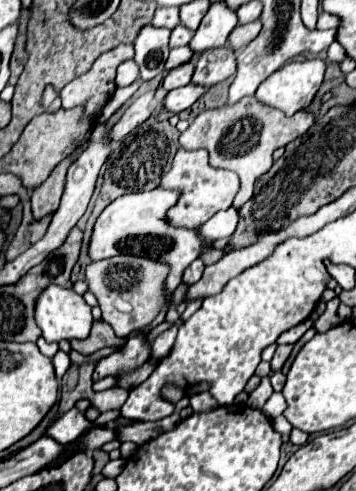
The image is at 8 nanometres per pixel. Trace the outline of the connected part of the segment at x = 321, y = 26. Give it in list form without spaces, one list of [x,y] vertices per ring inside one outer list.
[[[320,13],[316,24],[318,30],[326,30],[331,28],[337,28],[339,26],[339,18],[333,16],[333,14]]]

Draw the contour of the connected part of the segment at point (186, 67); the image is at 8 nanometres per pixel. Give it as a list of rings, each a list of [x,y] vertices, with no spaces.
[[[189,60],[185,64],[179,64],[171,70],[165,72],[163,76],[163,88],[165,90],[173,90],[173,88],[181,88],[181,86],[187,86],[189,80],[191,80],[191,74],[195,70],[195,64]]]

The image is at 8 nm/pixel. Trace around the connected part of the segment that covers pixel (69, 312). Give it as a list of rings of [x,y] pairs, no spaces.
[[[49,284],[35,298],[35,322],[47,342],[83,338],[89,334],[91,306],[73,288]]]

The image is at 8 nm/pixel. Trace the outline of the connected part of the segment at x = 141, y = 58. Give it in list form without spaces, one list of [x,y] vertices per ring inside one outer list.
[[[151,24],[143,26],[135,38],[135,62],[141,70],[141,80],[151,80],[161,74],[165,60],[169,56],[169,28],[155,28]]]

